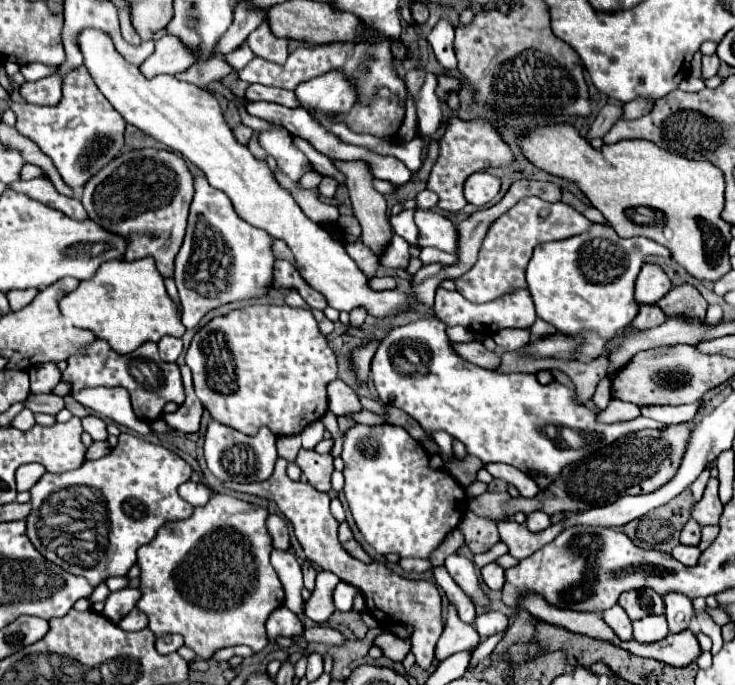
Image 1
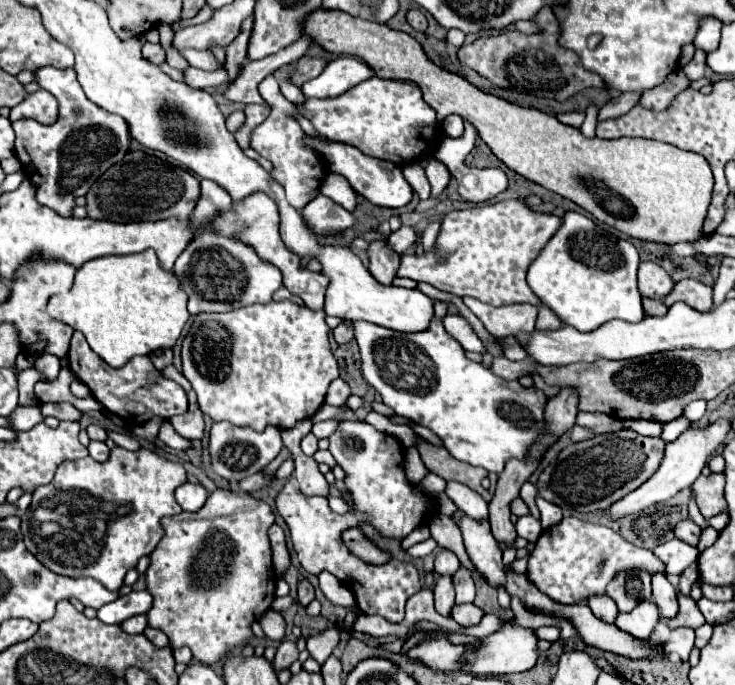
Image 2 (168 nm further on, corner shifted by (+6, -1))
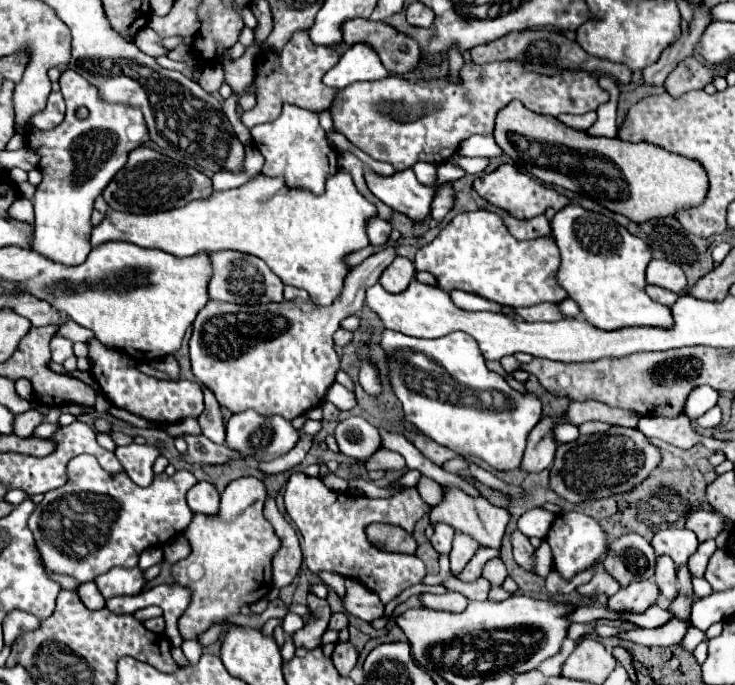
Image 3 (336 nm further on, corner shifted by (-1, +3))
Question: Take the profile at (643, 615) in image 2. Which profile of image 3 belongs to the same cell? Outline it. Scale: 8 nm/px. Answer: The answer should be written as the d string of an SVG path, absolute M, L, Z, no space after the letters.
M632 582L626 588L620 588L608 602L612 610L642 614L658 600L658 586L654 582Z

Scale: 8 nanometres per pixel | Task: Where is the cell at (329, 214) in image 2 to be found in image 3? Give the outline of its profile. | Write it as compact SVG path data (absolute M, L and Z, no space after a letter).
M379 216L371 218L366 226L366 232L370 244L375 246L386 244L389 240L391 231L391 224L382 220Z

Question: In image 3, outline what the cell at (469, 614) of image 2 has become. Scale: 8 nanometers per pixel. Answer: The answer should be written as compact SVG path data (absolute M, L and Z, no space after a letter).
M444 592L444 594L420 594L420 602L426 608L434 610L448 610L448 612L462 612L464 606L468 606L468 598L458 592Z

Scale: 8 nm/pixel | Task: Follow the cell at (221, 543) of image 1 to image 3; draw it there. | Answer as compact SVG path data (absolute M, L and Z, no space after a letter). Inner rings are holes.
M248 476L248 478L238 478L226 486L226 490L222 492L222 500L220 500L220 512L216 516L194 514L190 526L186 528L186 536L190 540L192 552L188 558L176 562L172 568L174 580L180 586L186 586L192 590L192 604L188 606L188 610L182 614L182 618L178 622L178 628L180 628L180 634L184 636L184 640L196 640L198 634L202 634L204 630L208 630L212 626L212 622L218 622L230 614L238 614L238 610L242 606L264 598L266 592L270 590L270 586L272 586L272 556L280 548L280 540L274 534L272 524L262 516L264 502L266 502L264 482ZM192 564L200 566L198 580L192 580L188 574L188 568Z

